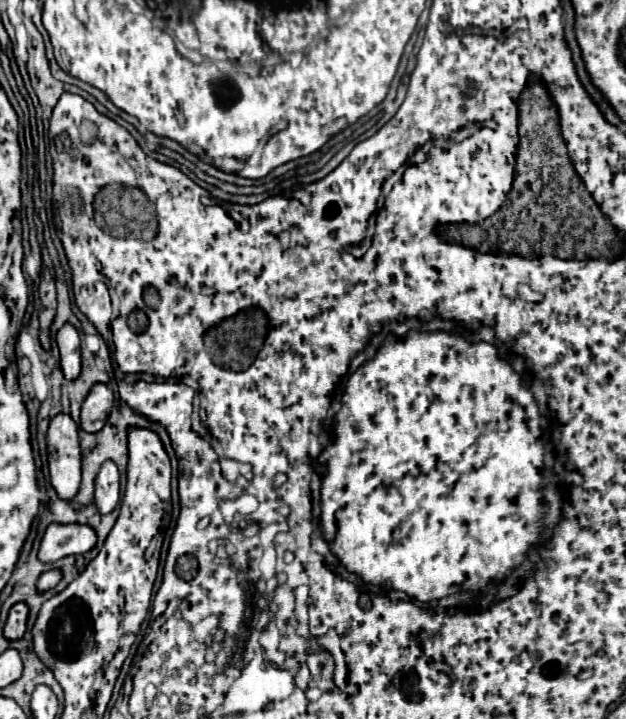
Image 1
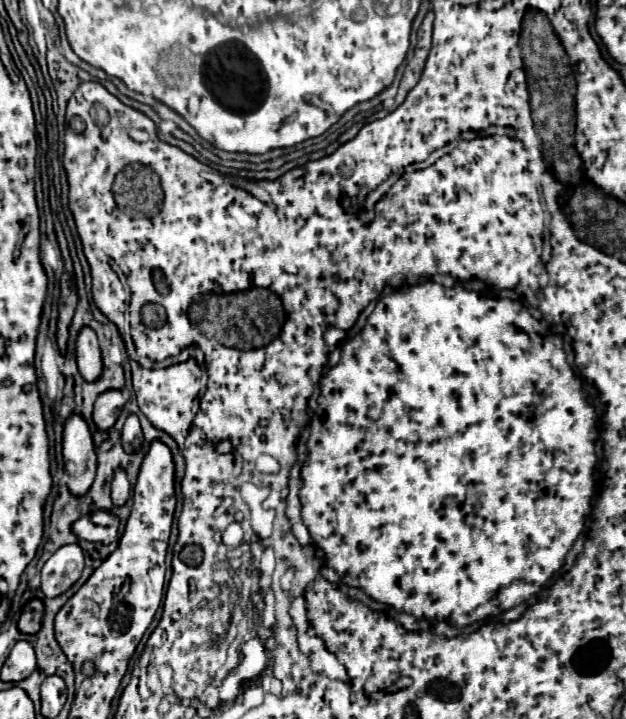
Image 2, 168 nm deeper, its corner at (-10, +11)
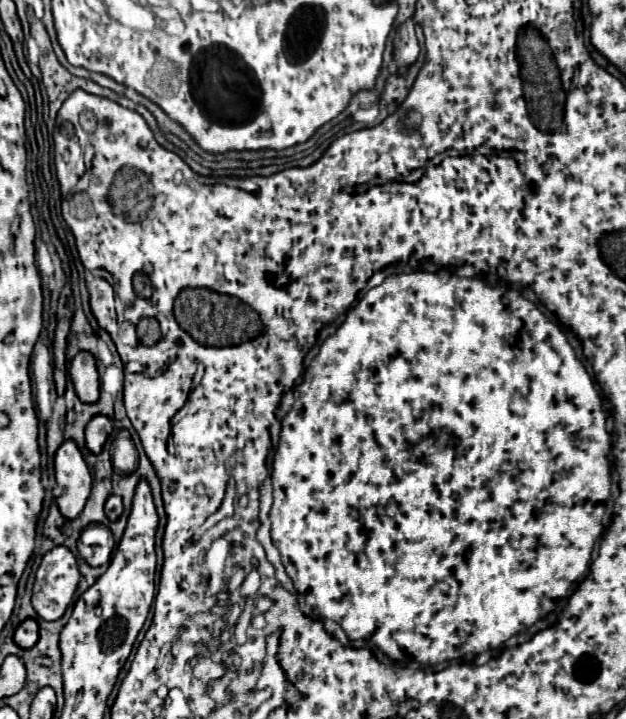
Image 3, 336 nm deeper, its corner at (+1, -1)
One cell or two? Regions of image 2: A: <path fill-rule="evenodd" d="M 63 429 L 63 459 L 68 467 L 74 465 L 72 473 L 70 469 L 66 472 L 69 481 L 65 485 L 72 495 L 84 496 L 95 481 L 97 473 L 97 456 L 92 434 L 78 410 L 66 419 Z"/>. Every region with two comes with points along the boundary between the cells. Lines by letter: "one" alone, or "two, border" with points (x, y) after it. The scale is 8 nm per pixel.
A: one

